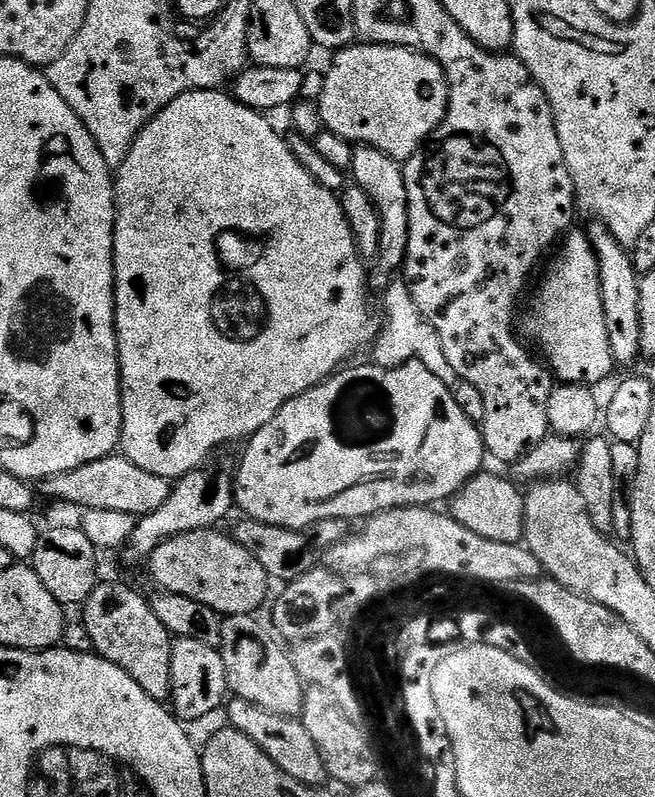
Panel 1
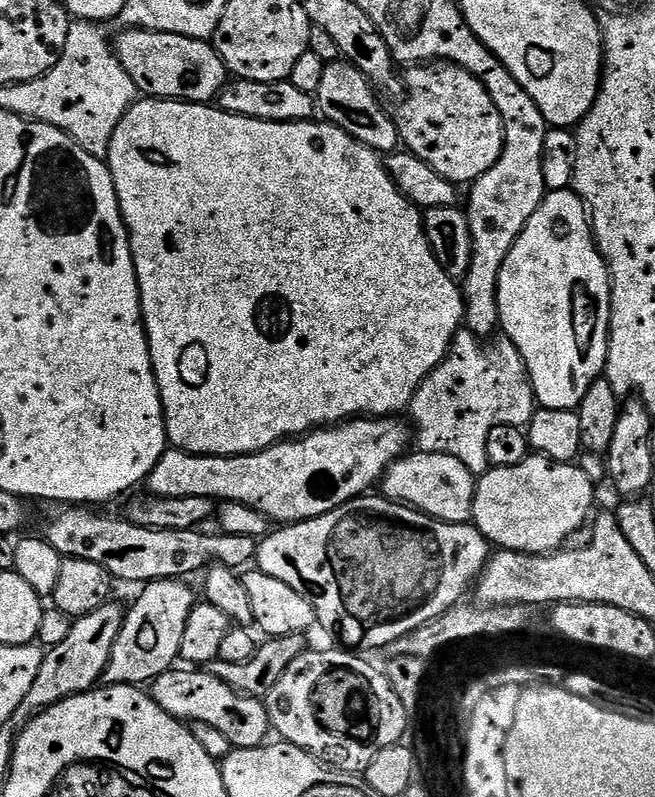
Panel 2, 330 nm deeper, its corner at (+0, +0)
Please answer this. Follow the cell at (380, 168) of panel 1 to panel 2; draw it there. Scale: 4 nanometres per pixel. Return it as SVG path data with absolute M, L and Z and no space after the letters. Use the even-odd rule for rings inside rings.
M343 58L325 63L322 82L314 93L319 115L327 123L336 124L346 130L346 134L370 146L374 151L387 154L401 147L400 132L390 112L380 105L379 98L381 99L372 81L364 77L362 70L358 70Z

